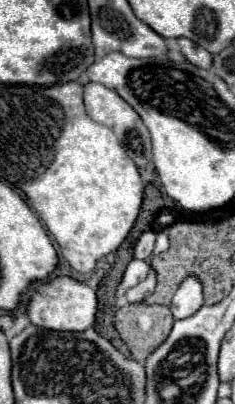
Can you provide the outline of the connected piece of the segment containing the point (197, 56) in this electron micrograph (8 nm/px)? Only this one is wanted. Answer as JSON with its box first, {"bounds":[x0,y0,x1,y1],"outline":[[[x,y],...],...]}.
{"bounds":[176,38,212,68],"outline":[[[178,38],[176,40],[182,54],[186,56],[186,60],[190,60],[192,64],[198,64],[198,68],[210,68],[212,66],[212,54],[200,46],[196,46],[190,38]]]}

